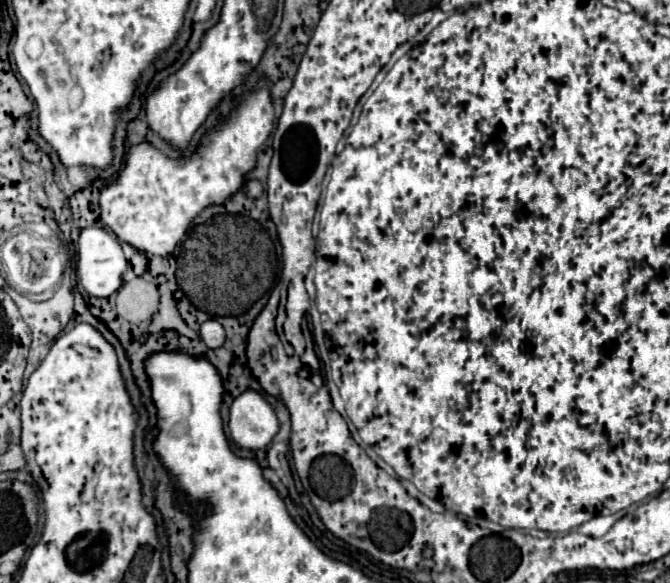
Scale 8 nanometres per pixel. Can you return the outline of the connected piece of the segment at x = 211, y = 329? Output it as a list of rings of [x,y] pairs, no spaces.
[[[208,319],[206,323],[202,323],[199,330],[199,335],[202,341],[210,347],[210,349],[218,349],[224,345],[226,333],[224,327],[216,321],[216,319]]]

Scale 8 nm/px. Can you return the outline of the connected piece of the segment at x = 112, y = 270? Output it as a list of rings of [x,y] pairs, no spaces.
[[[88,227],[80,231],[77,242],[76,272],[80,283],[90,295],[108,297],[108,293],[116,293],[122,285],[122,275],[126,273],[126,257],[120,247],[120,241],[114,233],[108,233],[100,227]]]

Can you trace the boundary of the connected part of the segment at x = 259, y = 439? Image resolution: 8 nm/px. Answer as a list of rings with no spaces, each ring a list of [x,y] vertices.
[[[244,391],[230,405],[230,437],[240,449],[258,451],[272,443],[278,419],[268,401],[256,391]]]

